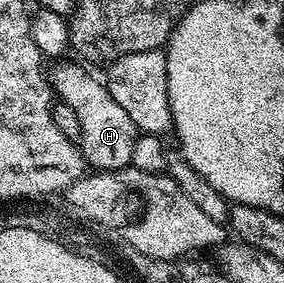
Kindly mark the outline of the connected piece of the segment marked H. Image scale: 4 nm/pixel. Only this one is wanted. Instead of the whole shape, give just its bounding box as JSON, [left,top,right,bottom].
[48,62,136,170]

